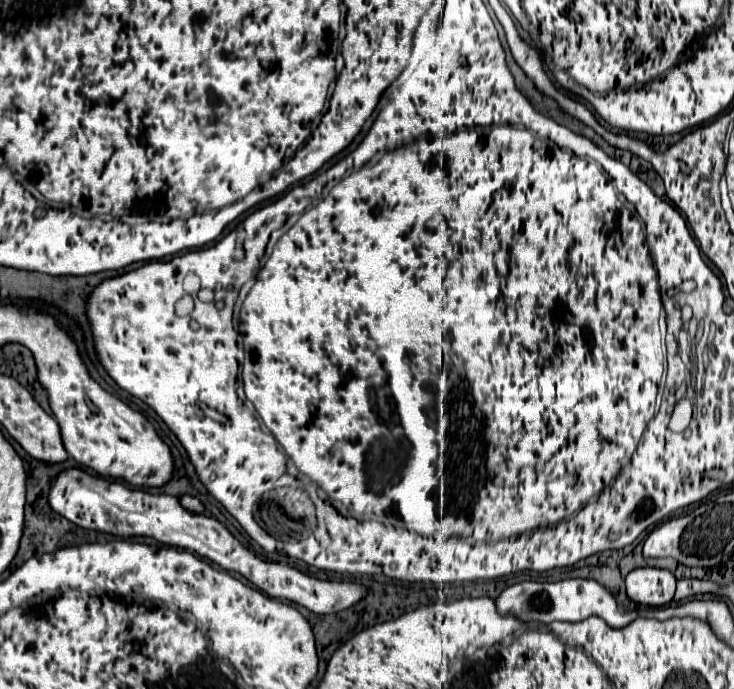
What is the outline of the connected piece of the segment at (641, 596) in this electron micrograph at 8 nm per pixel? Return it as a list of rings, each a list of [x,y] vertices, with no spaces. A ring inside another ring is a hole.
[[[635,568],[625,578],[627,596],[647,606],[665,606],[675,594],[675,576],[659,568]]]

